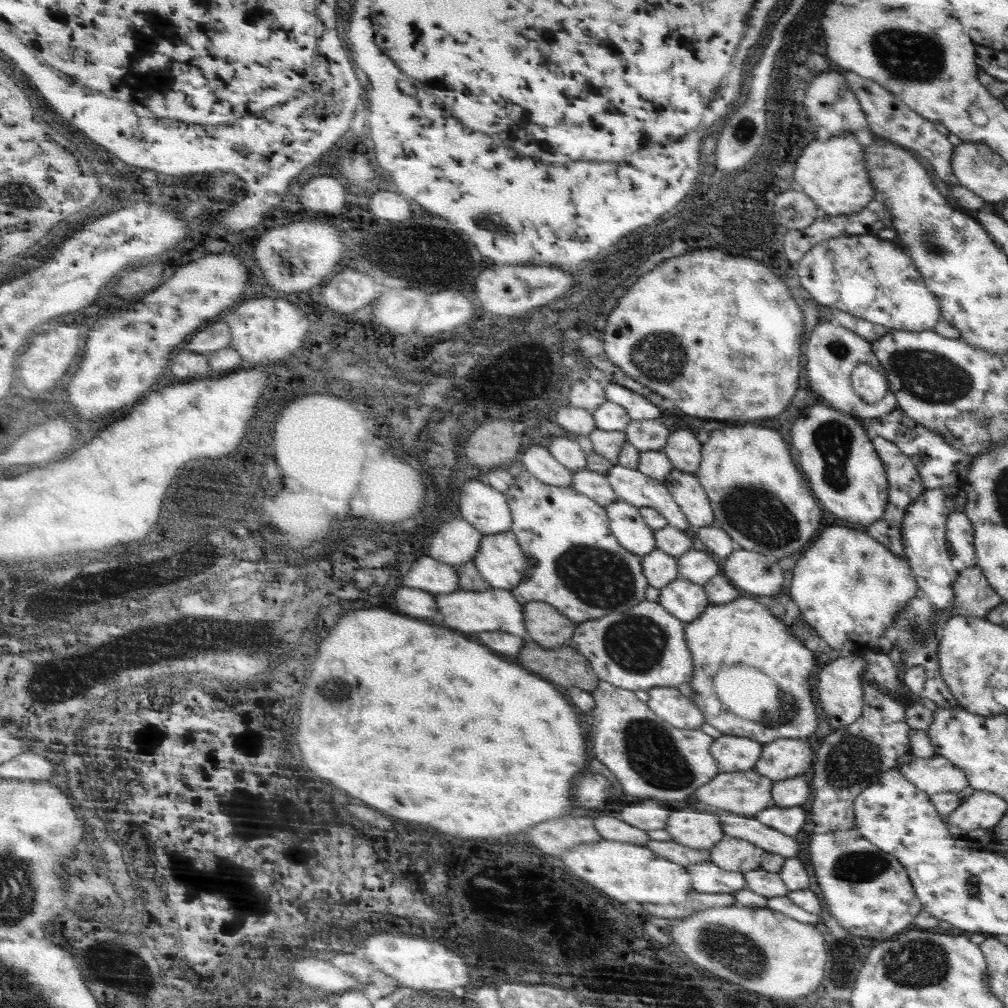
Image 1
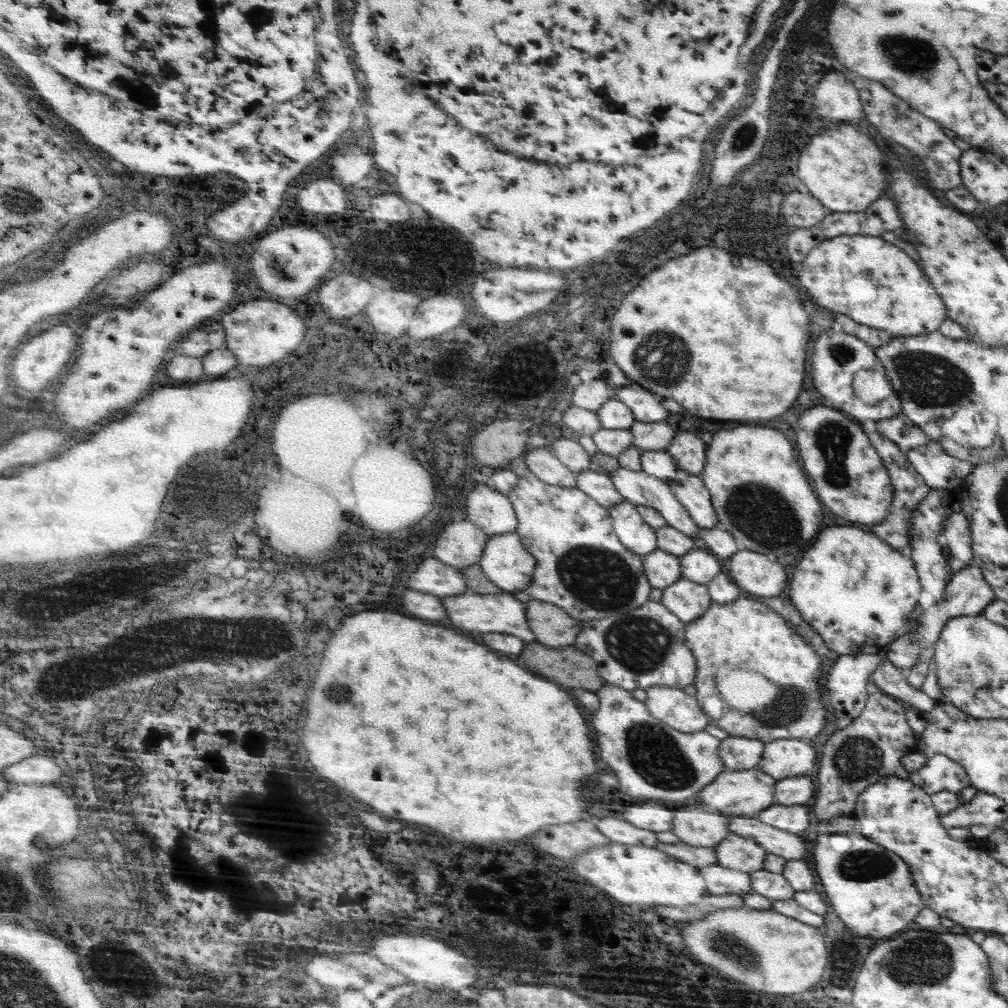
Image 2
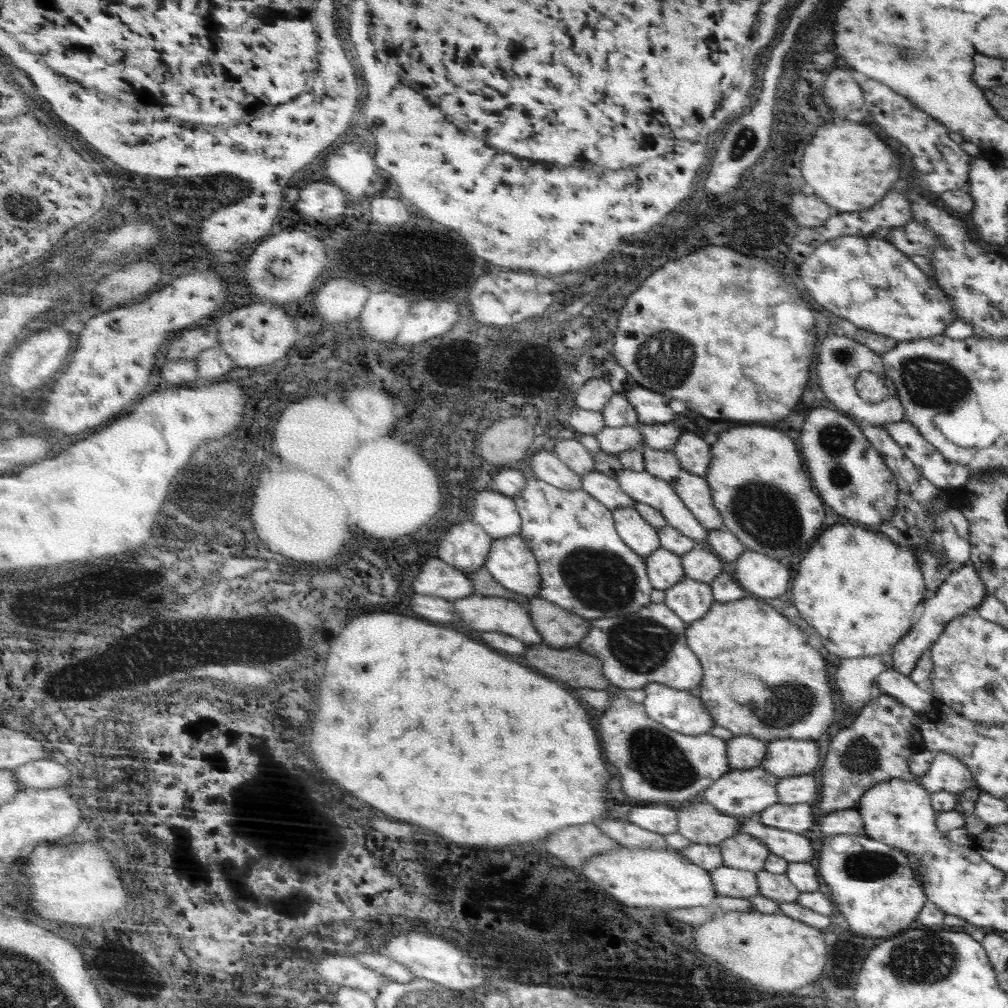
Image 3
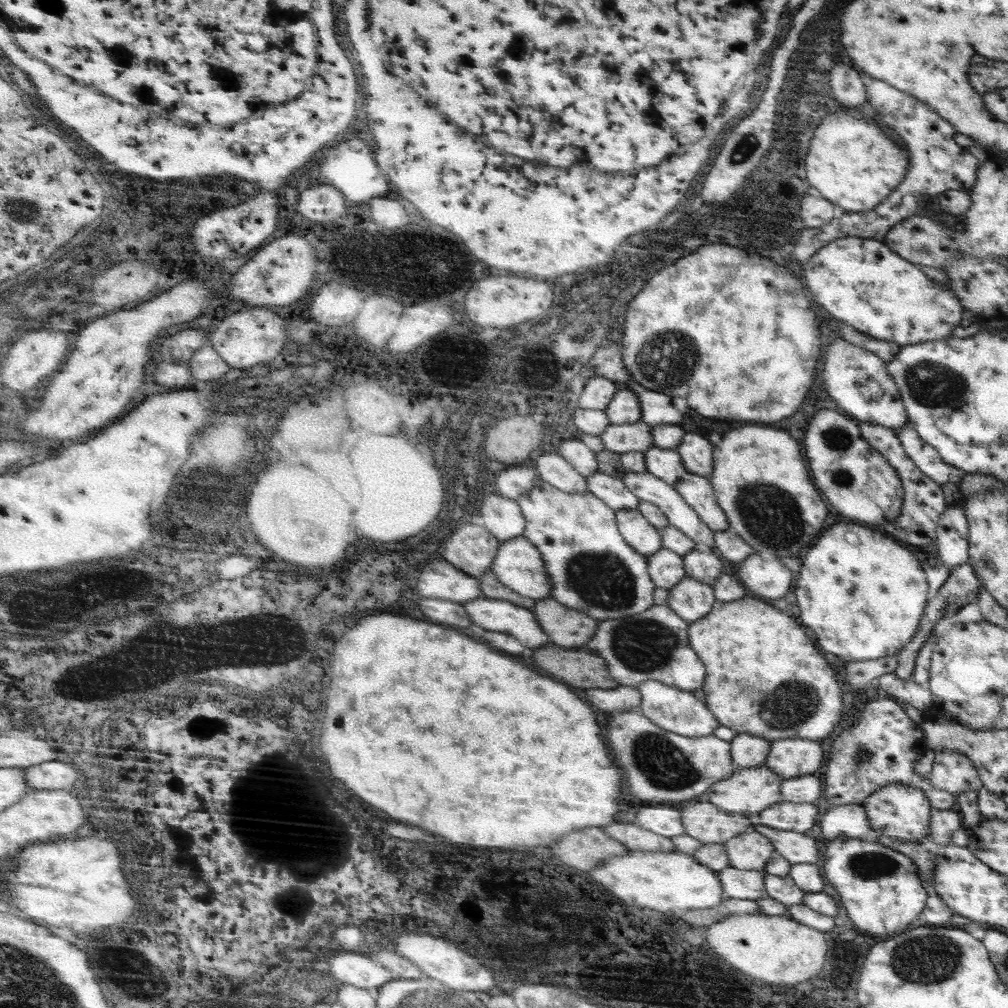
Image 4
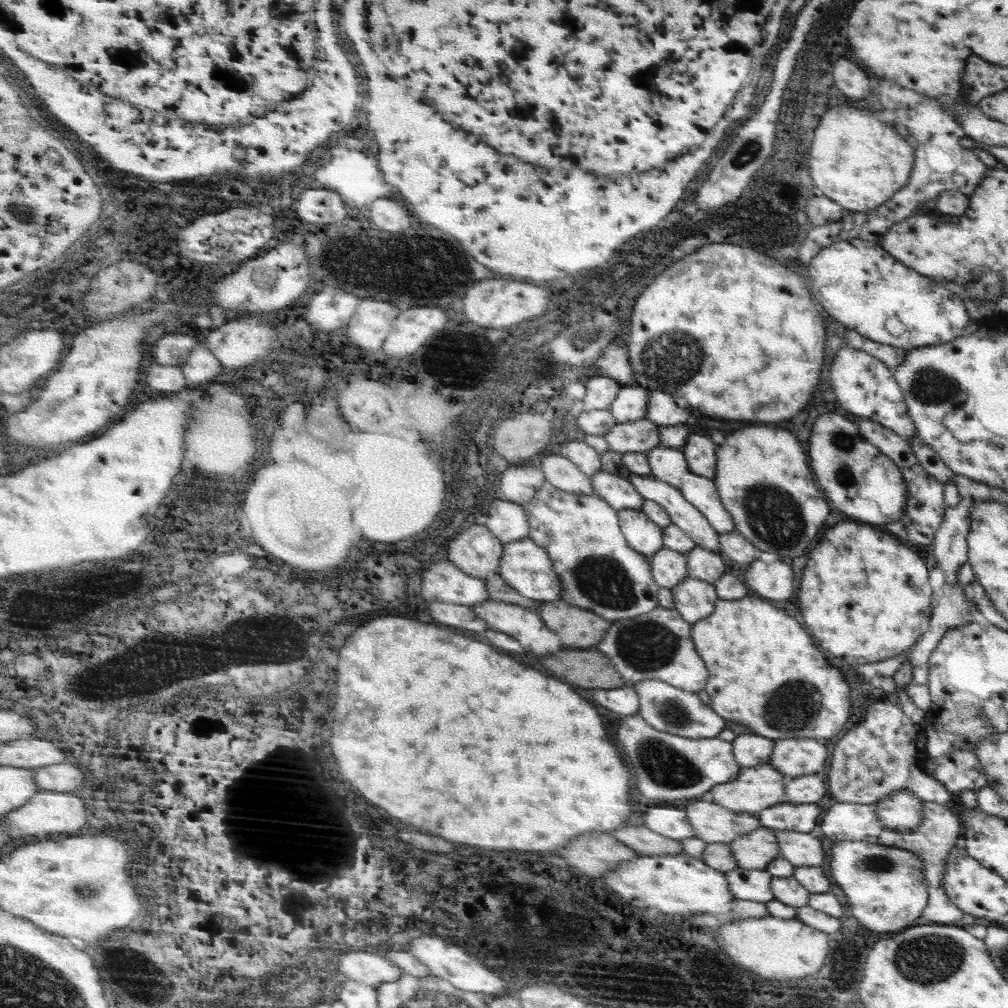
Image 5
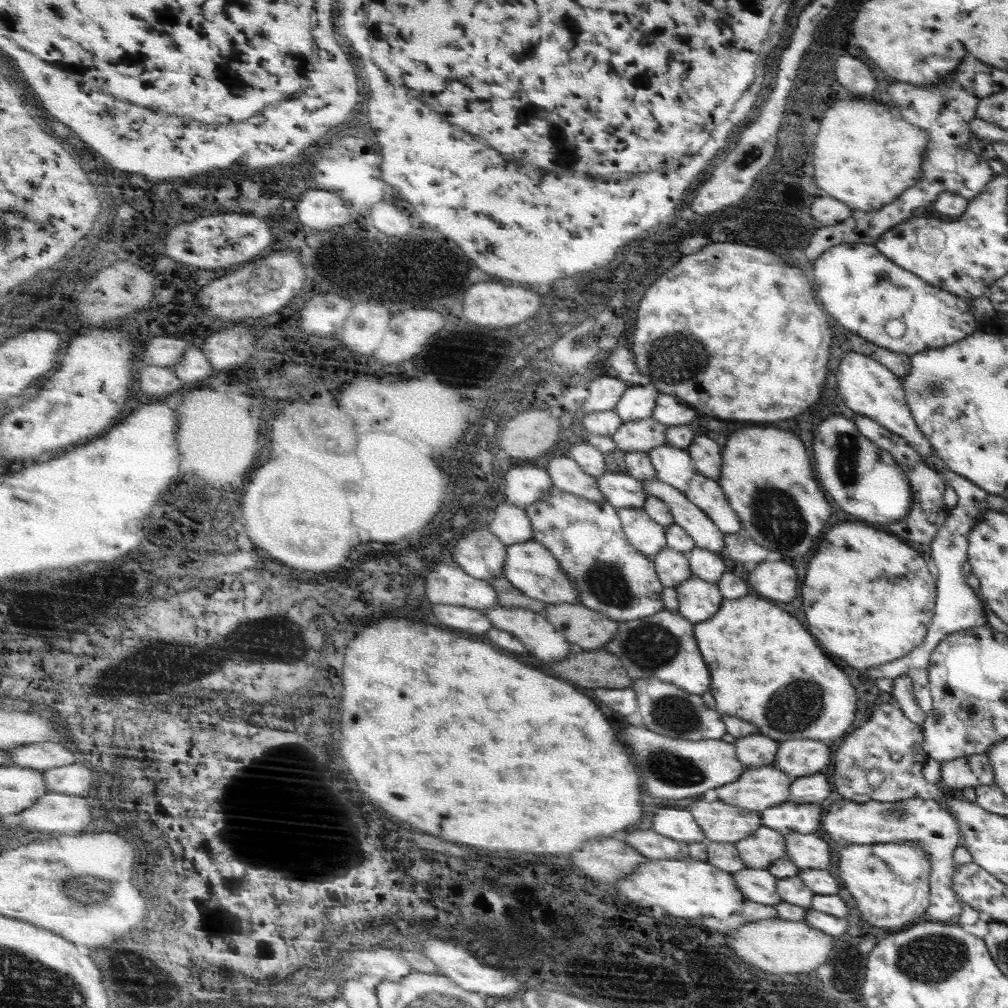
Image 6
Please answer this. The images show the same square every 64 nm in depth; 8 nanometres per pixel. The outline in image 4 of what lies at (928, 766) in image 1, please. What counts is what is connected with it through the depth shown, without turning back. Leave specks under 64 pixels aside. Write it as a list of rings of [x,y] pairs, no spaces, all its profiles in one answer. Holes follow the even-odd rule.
[[[937,750],[929,780],[933,788],[957,796],[969,790],[979,792],[983,788],[983,782],[977,776],[977,770],[973,766],[975,764],[961,752]]]

